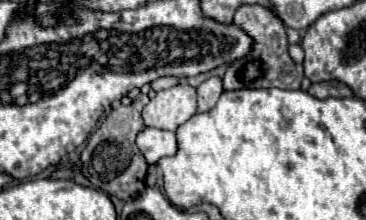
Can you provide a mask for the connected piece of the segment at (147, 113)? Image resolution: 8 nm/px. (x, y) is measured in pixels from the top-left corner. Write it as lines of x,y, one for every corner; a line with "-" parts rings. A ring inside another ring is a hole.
181,81
171,89
157,91
157,95
143,109
143,121
147,127
175,131
179,123
185,123
195,113
197,113
195,89
189,83

